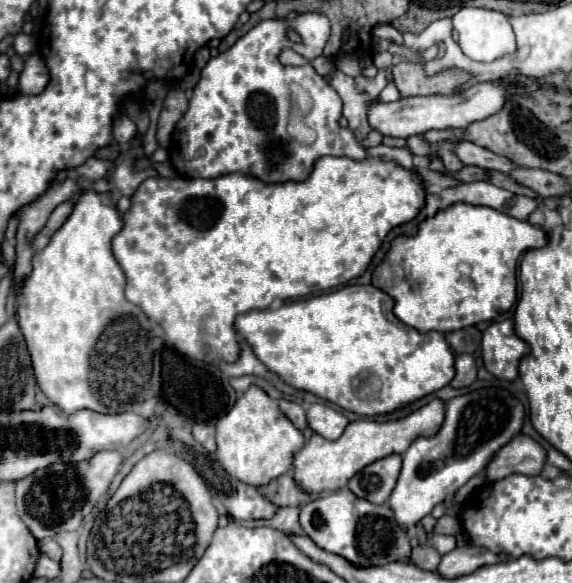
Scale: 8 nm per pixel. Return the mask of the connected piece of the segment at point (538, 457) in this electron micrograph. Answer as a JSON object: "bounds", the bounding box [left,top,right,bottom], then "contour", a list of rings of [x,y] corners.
{"bounds":[485,433,545,481],"contour":[[[519,433],[493,455],[491,463],[485,467],[485,475],[491,481],[503,479],[505,475],[511,473],[537,475],[541,473],[543,463],[545,463],[545,449],[527,435]]]}

